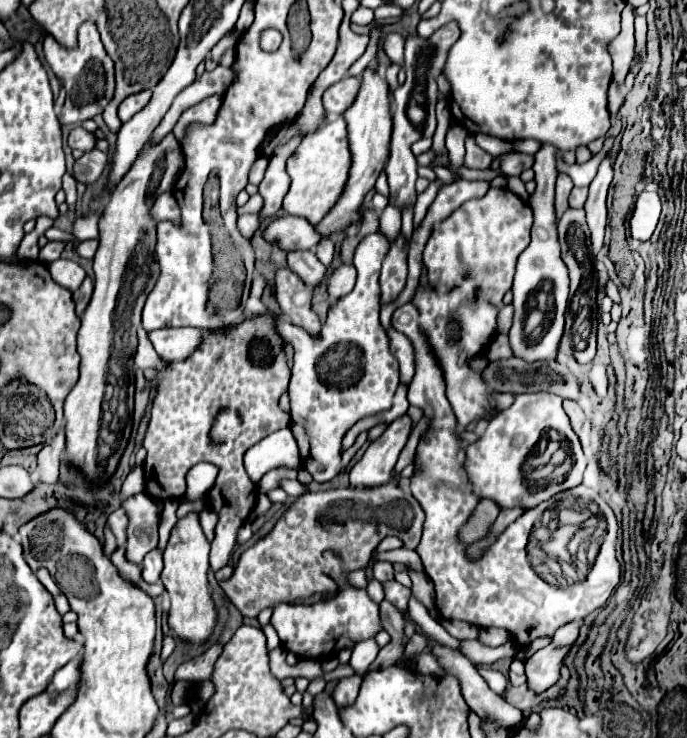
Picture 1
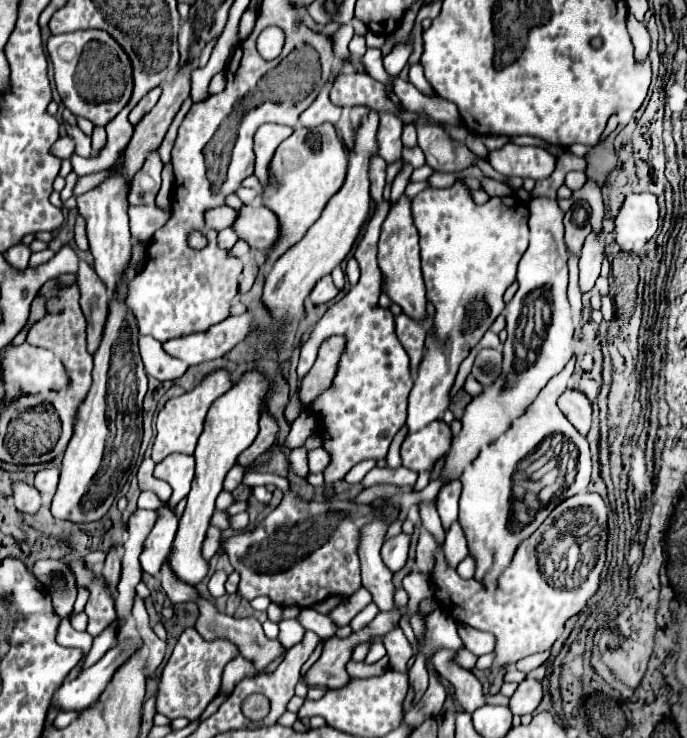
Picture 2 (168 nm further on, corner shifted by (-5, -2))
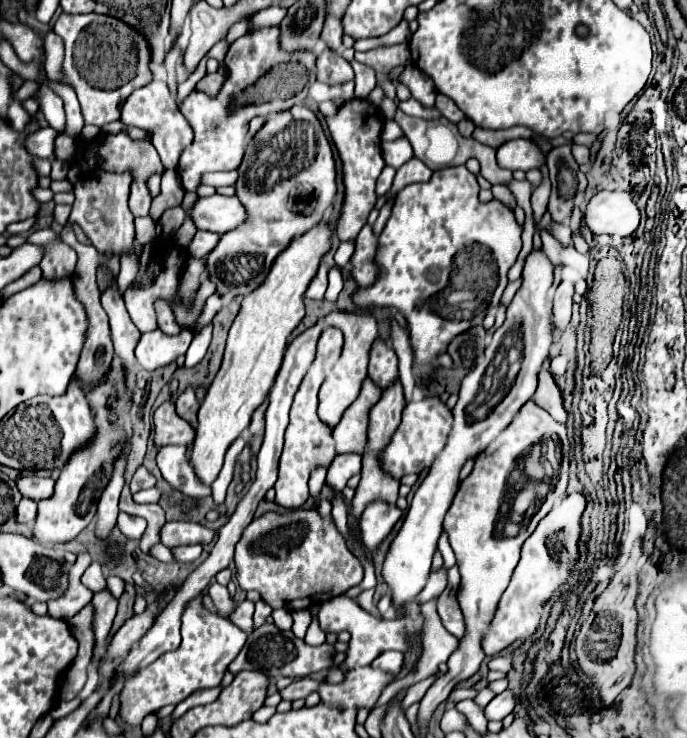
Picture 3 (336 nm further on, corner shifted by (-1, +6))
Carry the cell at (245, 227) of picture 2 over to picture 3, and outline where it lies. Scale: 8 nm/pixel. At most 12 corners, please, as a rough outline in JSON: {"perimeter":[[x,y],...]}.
{"perimeter":[[197,197],[195,227],[219,235],[247,213],[237,197]]}

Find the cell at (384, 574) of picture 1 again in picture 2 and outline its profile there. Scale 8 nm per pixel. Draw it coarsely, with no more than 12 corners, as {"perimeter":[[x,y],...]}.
{"perimeter":[[405,533],[383,543],[381,559],[397,573],[407,563]]}

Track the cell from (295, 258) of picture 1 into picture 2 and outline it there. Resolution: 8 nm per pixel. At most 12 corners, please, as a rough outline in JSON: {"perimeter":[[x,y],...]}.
{"perimeter":[[331,275],[319,279],[309,299],[315,305],[331,301],[339,289]]}

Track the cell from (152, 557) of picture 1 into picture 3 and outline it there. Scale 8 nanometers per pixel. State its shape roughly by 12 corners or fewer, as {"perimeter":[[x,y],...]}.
{"perimeter":[[121,511],[117,527],[127,539],[139,541],[147,521]]}

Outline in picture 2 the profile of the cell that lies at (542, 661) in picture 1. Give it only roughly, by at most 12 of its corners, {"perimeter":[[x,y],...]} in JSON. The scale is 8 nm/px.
{"perimeter":[[525,679],[511,697],[513,715],[533,713],[543,699],[541,679]]}

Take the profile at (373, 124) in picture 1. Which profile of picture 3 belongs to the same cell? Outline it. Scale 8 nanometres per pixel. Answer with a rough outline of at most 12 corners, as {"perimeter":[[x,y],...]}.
{"perimeter":[[317,225],[243,299],[199,407],[203,485],[249,427],[329,251]]}

